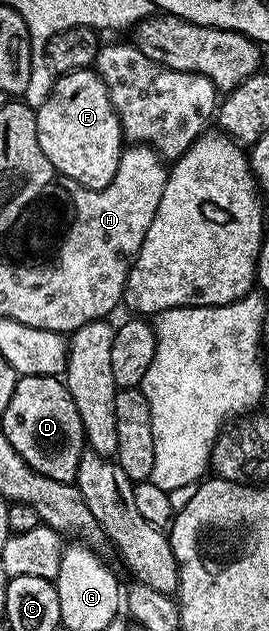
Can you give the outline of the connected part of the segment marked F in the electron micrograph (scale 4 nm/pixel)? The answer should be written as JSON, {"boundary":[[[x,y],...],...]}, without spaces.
{"boundary":[[[94,70],[71,71],[67,75],[56,78],[51,87],[45,105],[41,105],[35,112],[37,121],[37,141],[41,141],[41,153],[51,163],[56,172],[60,171],[63,179],[72,179],[89,189],[105,189],[109,181],[113,181],[113,173],[117,173],[119,158],[125,150],[123,130],[119,124],[117,113],[111,104],[107,86],[103,78]]]}

